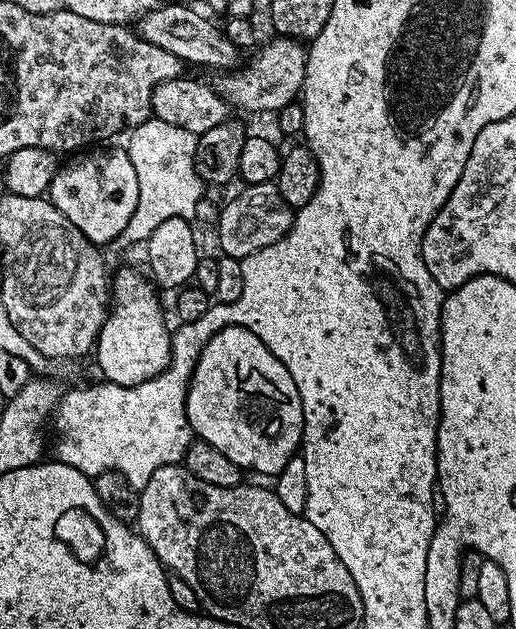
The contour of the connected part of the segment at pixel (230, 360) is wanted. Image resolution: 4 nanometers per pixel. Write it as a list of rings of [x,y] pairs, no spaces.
[[[233,324],[225,328],[220,328],[218,334],[214,334],[210,338],[210,342],[206,342],[202,354],[197,358],[196,369],[191,380],[188,382],[186,414],[188,415],[188,421],[190,422],[193,433],[199,439],[205,440],[210,446],[214,446],[214,450],[222,450],[222,454],[226,454],[226,458],[230,458],[230,462],[237,464],[241,470],[248,471],[249,468],[250,471],[261,472],[262,475],[268,476],[268,478],[275,478],[286,466],[286,462],[290,462],[290,458],[297,455],[298,449],[301,447],[304,439],[302,398],[298,394],[298,386],[294,386],[294,378],[290,378],[290,370],[286,370],[286,366],[282,366],[280,359],[264,345],[262,338],[258,338],[258,334],[254,334],[242,326],[234,326]]]

